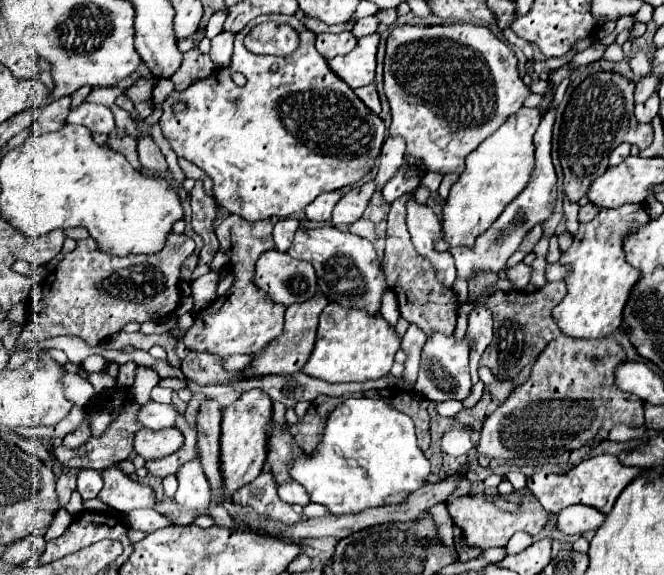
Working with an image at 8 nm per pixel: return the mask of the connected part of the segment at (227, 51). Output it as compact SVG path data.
M220 32L220 34L214 36L210 42L212 42L210 58L212 58L214 66L216 66L216 68L228 68L228 64L230 64L230 60L232 60L234 34L232 34L232 32Z

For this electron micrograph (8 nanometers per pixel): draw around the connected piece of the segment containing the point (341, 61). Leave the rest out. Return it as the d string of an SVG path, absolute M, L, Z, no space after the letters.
M378 34L360 38L352 52L328 60L330 70L336 76L340 76L340 80L344 80L352 90L370 84L374 80L374 70L376 70L378 42L380 42Z

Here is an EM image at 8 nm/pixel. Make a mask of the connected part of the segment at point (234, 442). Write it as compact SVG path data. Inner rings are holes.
M262 390L244 392L232 406L222 412L220 424L220 474L222 494L232 498L236 490L250 484L264 468L264 424L272 420L270 396Z

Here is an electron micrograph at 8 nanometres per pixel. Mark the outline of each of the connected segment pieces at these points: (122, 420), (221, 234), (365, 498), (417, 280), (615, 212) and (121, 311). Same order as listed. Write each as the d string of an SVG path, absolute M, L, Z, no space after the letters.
M128 402L124 404L124 408L120 410L120 416L116 420L112 420L112 424L108 426L108 430L98 436L98 438L90 438L86 440L80 448L76 450L70 450L66 446L56 446L52 448L52 454L58 462L62 462L64 466L70 466L70 468L94 468L94 470L102 470L106 468L108 464L116 464L116 462L122 462L128 458L128 454L132 452L132 442L134 442L134 434L136 430L140 430L140 424L136 424L136 408L140 408L136 402Z
M230 214L216 228L216 236L220 240L220 252L230 258L234 282L220 300L220 308L206 308L194 316L194 324L188 328L184 344L190 350L208 352L216 356L256 354L284 330L286 306L276 304L266 292L262 292L254 284L256 260L260 258L262 252L276 248L272 240L272 222L270 220L246 222L244 218Z
M348 398L342 404L338 404L328 416L324 438L314 448L314 452L292 460L288 474L294 482L306 488L312 502L326 506L328 512L334 516L342 516L342 514L362 512L364 508L400 504L404 496L408 496L412 490L426 484L424 480L430 474L430 462L426 460L426 456L416 444L414 424L410 416L398 412L396 408L388 406L382 400Z
M404 194L396 202L392 202L390 214L388 214L388 236L386 236L386 252L382 258L382 266L386 270L386 280L392 292L396 294L398 308L402 318L406 318L410 324L416 324L426 334L428 332L444 332L452 334L456 328L456 316L458 316L458 296L452 288L446 288L438 282L436 270L432 264L420 256L412 240L408 236L406 224L404 224L404 200L408 200L410 194Z
M624 204L620 208L600 210L592 222L580 224L572 236L572 246L564 250L558 260L568 270L564 278L568 292L562 302L552 308L552 318L562 334L570 338L604 338L622 326L622 308L632 284L640 278L640 272L624 260L622 238L628 228L638 228L646 224L648 218L644 204Z
M174 232L172 236L168 236L164 250L152 256L126 256L126 258L104 256L104 252L96 248L96 242L92 238L80 240L74 252L66 254L62 262L56 266L54 274L46 278L44 282L46 296L34 302L34 318L24 326L18 342L20 344L42 342L42 340L48 340L60 334L74 334L74 336L80 336L90 346L98 346L112 334L120 332L128 322L142 324L142 322L160 322L168 318L180 304L180 298L182 298L178 290L180 268L182 268L182 262L192 252L194 252L194 240L186 234L178 236Z

